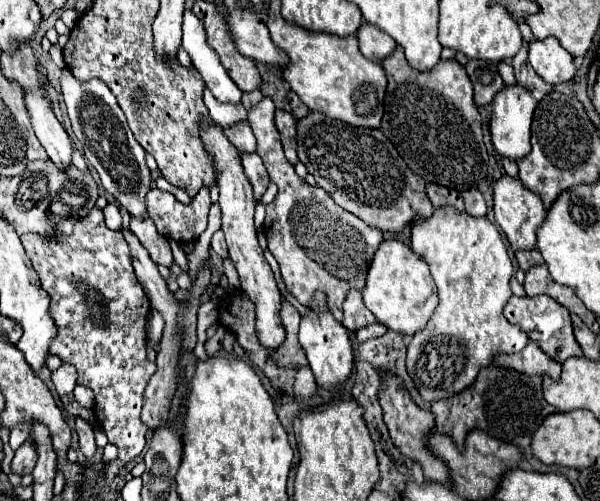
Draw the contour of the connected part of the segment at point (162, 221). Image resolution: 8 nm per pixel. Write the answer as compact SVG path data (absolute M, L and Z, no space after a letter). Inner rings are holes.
M152 188L146 194L146 202L148 216L162 236L172 236L178 242L194 242L208 226L208 210L212 206L208 188L202 188L190 206L160 188Z

